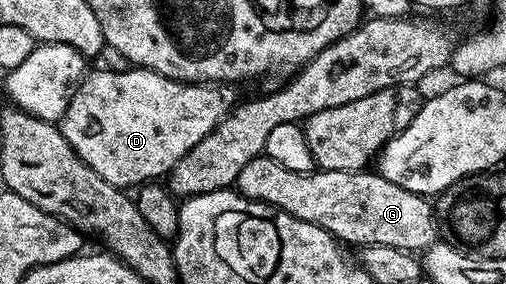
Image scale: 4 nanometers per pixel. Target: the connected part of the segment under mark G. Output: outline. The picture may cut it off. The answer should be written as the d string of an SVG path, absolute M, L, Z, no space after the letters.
M263 154L252 158L252 162L240 170L236 188L250 200L271 204L273 208L328 230L347 246L396 246L418 254L431 248L440 236L435 205L425 196L404 190L404 186L396 182L388 182L377 170L297 172Z

